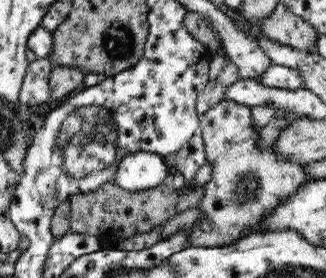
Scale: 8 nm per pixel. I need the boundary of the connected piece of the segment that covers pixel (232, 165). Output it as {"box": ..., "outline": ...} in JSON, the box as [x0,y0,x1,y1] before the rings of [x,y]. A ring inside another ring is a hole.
{"box":[189,99,306,248],"outline":[[[225,99],[201,114],[201,134],[207,162],[213,165],[211,182],[198,206],[207,213],[203,222],[189,229],[192,247],[217,248],[241,238],[247,225],[254,225],[272,209],[277,201],[291,196],[306,180],[306,165],[280,162],[272,148],[260,150],[256,146],[257,130],[251,120],[250,107]]]}

